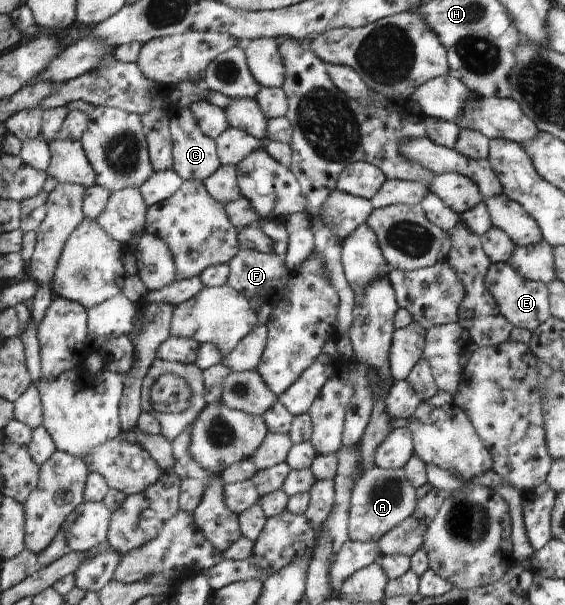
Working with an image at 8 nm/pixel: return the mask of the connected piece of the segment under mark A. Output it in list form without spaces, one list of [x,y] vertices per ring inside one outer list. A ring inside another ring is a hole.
[[[369,467],[355,481],[350,495],[348,535],[354,541],[378,541],[387,531],[402,523],[415,512],[416,489],[405,478],[404,469]]]

